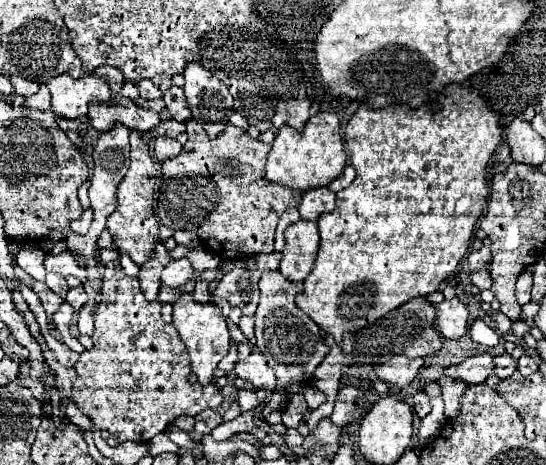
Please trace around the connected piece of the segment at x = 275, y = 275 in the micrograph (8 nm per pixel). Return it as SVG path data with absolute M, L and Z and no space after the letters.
M265 271L259 279L261 301L255 313L255 345L265 355L269 367L275 369L277 387L285 391L289 383L311 383L315 367L323 361L329 347L323 343L321 329L297 305L295 295L303 283L285 279L279 271Z

